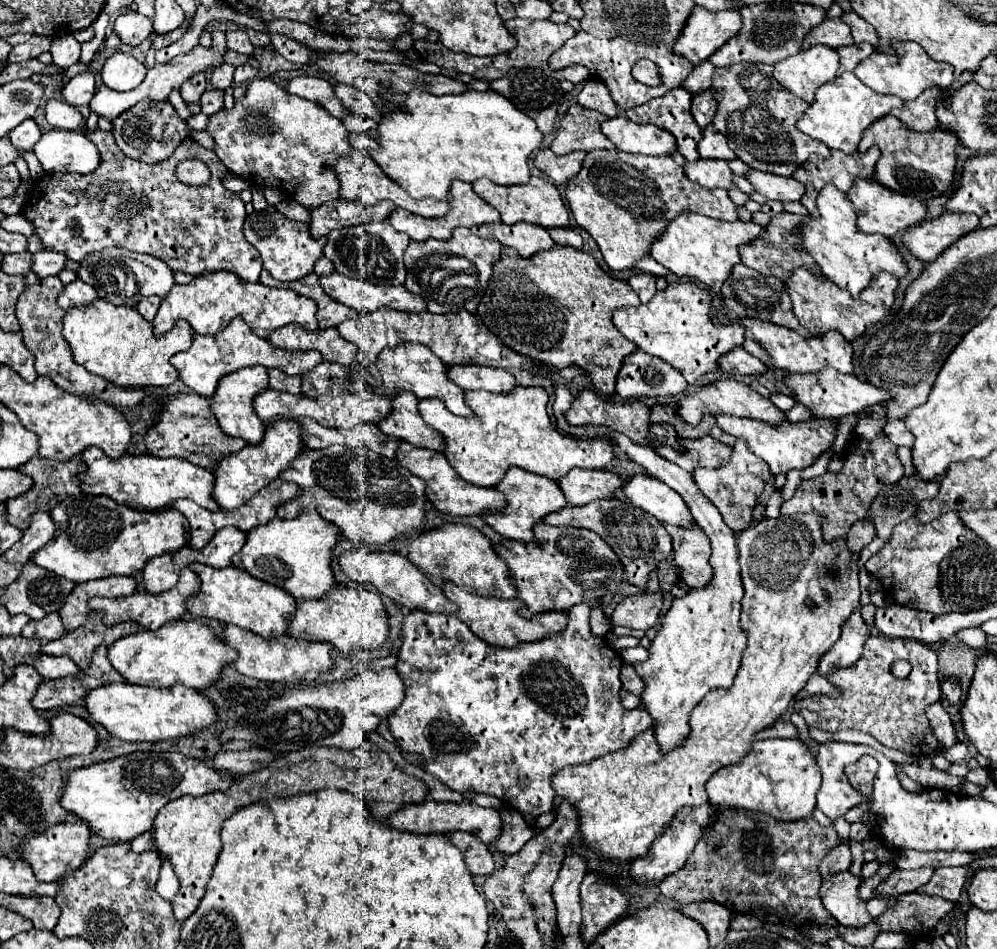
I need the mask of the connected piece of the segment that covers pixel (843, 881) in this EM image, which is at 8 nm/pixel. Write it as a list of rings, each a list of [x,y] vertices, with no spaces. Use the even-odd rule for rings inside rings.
[[[841,872],[841,874],[833,874],[827,880],[823,880],[819,888],[819,898],[825,910],[841,926],[859,928],[871,922],[865,902],[861,902],[857,896],[859,884],[861,884],[861,878],[855,878],[849,872]]]

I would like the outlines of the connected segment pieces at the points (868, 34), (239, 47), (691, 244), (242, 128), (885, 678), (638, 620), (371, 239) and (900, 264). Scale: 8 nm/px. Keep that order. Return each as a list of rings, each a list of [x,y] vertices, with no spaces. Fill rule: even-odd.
[[[843,12],[841,20],[849,26],[851,36],[853,36],[855,42],[869,42],[873,46],[877,44],[877,32],[859,14],[855,14],[855,12]]]
[[[239,26],[239,28],[235,28],[235,30],[229,30],[225,36],[227,36],[227,48],[229,48],[229,50],[253,54],[253,44],[251,44],[247,32],[243,30],[243,26]]]
[[[685,210],[665,228],[665,232],[661,232],[661,238],[657,238],[653,248],[649,248],[649,254],[675,276],[695,278],[713,294],[719,294],[723,280],[731,274],[731,268],[739,264],[739,246],[751,242],[761,232],[763,228],[753,222],[723,222]]]
[[[259,78],[247,84],[245,94],[235,100],[233,108],[219,110],[209,116],[205,132],[215,142],[215,152],[229,172],[255,186],[277,186],[287,198],[297,200],[305,208],[317,208],[329,200],[339,198],[339,180],[335,174],[335,160],[351,152],[349,132],[341,126],[339,118],[331,116],[325,108],[299,96],[287,94],[277,82]]]
[[[869,638],[861,658],[847,670],[835,670],[835,674],[831,674],[827,680],[839,688],[837,698],[815,694],[803,700],[795,700],[793,704],[793,710],[799,710],[809,726],[817,726],[825,732],[855,728],[873,736],[879,744],[901,750],[915,758],[931,756],[939,750],[939,742],[929,730],[929,720],[925,716],[925,706],[937,702],[941,696],[937,654],[927,644],[911,638]],[[899,658],[913,660],[913,670],[905,680],[897,680],[889,672],[891,664]]]
[[[647,592],[627,596],[623,602],[617,604],[615,612],[611,614],[611,624],[645,632],[657,622],[661,606],[663,606],[661,594]]]
[[[365,222],[351,228],[331,230],[323,254],[335,264],[335,270],[345,276],[361,278],[379,286],[399,286],[405,282],[407,274],[403,264],[403,252],[409,240],[411,238],[405,232],[393,230],[389,222]]]
[[[833,184],[821,190],[817,198],[817,210],[819,210],[817,218],[809,216],[805,222],[801,222],[801,226],[797,226],[797,234],[801,236],[799,248],[815,260],[819,270],[831,282],[853,294],[853,298],[857,298],[857,294],[863,288],[867,288],[871,278],[877,276],[879,272],[889,272],[895,278],[903,278],[907,274],[907,266],[897,248],[889,242],[889,238],[879,234],[863,234],[855,228],[853,204]]]

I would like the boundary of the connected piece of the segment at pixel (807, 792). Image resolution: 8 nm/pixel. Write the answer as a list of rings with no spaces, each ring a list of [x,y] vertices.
[[[771,738],[753,742],[753,750],[737,766],[717,770],[707,782],[707,794],[709,802],[719,810],[747,808],[771,814],[777,820],[799,820],[813,814],[819,786],[821,768],[815,754],[801,740]]]

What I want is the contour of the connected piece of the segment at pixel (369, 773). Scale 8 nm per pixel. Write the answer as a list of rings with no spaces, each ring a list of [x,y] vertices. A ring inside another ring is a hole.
[[[365,740],[355,750],[341,750],[335,746],[327,746],[327,748],[313,746],[313,748],[289,752],[289,754],[277,756],[271,764],[267,764],[265,768],[257,772],[237,776],[233,784],[229,786],[229,790],[225,792],[217,790],[201,798],[193,798],[193,796],[177,798],[161,808],[159,816],[155,818],[155,838],[153,838],[159,854],[167,854],[173,860],[175,874],[181,880],[181,888],[177,896],[171,900],[175,918],[183,922],[199,906],[199,900],[203,898],[207,890],[205,886],[211,878],[215,858],[221,850],[221,838],[219,838],[221,826],[235,810],[259,800],[283,798],[289,794],[301,794],[301,792],[311,792],[321,788],[339,788],[339,790],[357,794],[361,800],[365,800],[373,818],[377,820],[397,812],[403,804],[419,804],[429,794],[423,780],[419,780],[417,776],[405,774],[389,758],[387,752],[383,752],[371,740]],[[367,760],[373,760],[373,764],[367,764]]]

